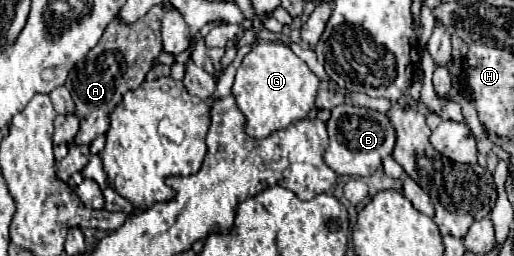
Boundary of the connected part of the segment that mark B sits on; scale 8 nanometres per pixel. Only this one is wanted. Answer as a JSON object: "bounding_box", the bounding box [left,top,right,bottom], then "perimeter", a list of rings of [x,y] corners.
{"bounding_box":[323,104,395,176],"perimeter":[[[341,104],[331,110],[327,132],[331,144],[325,150],[323,160],[337,174],[371,176],[379,166],[382,166],[383,159],[392,154],[395,146],[395,128],[391,126],[387,114],[371,108],[359,108],[353,104]]]}

